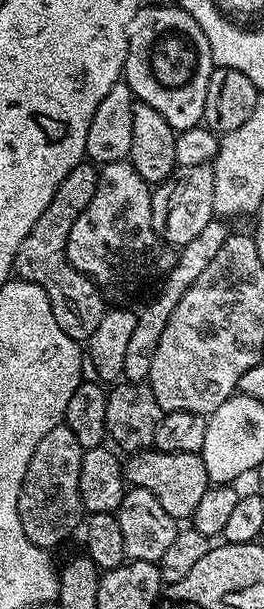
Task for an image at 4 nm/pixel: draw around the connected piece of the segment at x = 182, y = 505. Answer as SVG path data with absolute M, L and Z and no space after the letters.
M156 447L128 454L123 461L123 477L132 488L149 491L167 515L176 519L192 518L199 499L211 488L200 453L164 453Z

